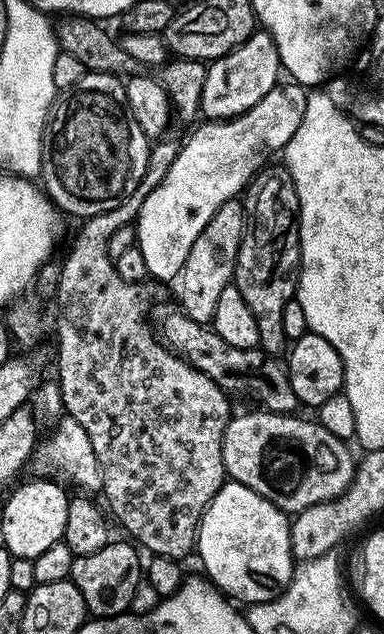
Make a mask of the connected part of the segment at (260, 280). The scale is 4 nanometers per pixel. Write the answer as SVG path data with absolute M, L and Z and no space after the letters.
M267 164L254 174L249 185L244 190L244 208L246 211L246 230L242 236L240 243L240 251L236 259L236 267L234 268L234 279L232 284L240 291L240 295L244 295L244 303L248 303L248 308L252 310L252 319L256 319L256 331L258 332L258 345L262 352L271 355L281 354L283 345L287 344L286 336L284 335L284 303L295 300L296 290L298 287L298 267L302 263L302 252L298 246L298 196L296 195L296 183L292 183L292 175L285 164L278 165Z

